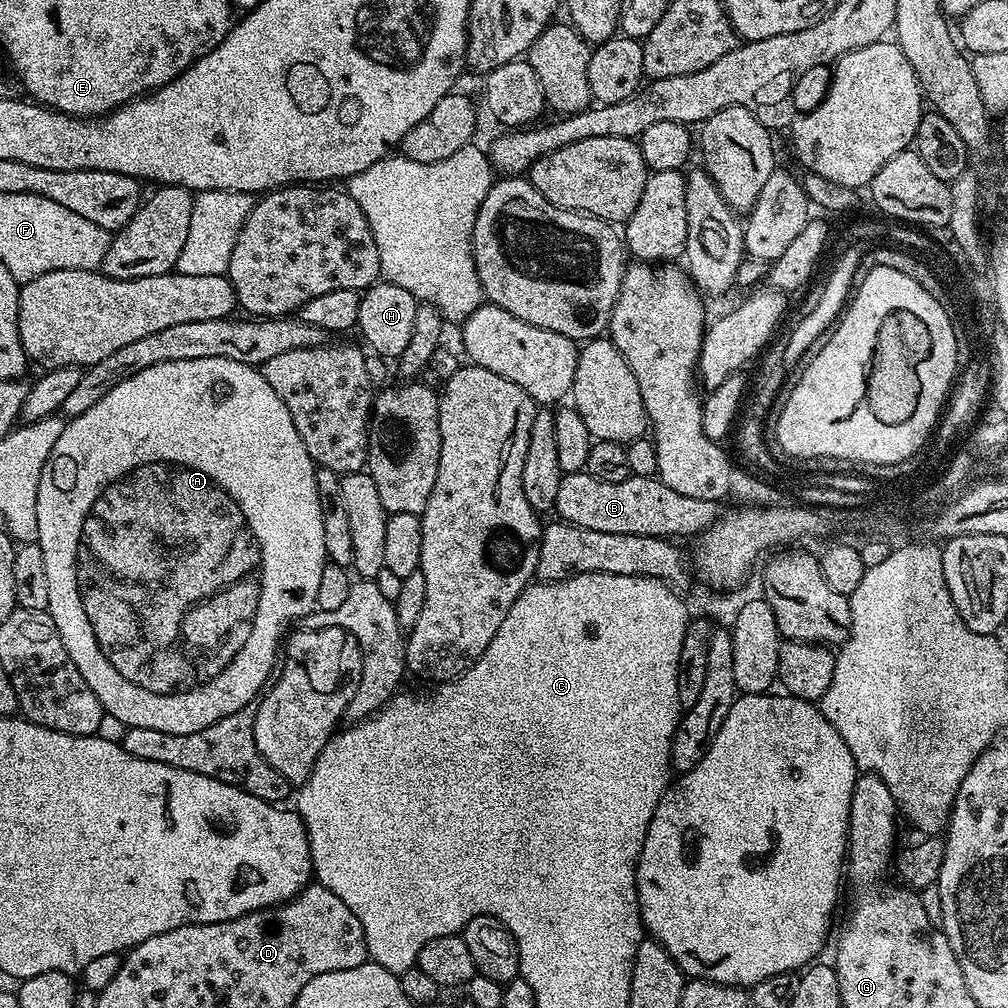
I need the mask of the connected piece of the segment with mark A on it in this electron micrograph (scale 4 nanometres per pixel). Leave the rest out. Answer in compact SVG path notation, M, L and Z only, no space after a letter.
M190 358L190 362L158 362L158 366L138 370L138 374L118 382L118 386L110 389L106 398L94 402L94 406L90 406L86 414L71 417L65 423L58 442L55 443L45 462L37 488L37 541L46 558L46 582L50 582L50 602L46 610L54 618L54 626L62 638L62 646L66 646L66 654L70 654L74 666L78 666L78 674L86 678L86 686L94 690L98 702L104 707L107 715L118 718L118 722L122 722L128 728L146 726L150 730L166 730L166 734L194 734L194 730L206 730L206 726L234 714L261 695L262 689L269 683L268 675L276 664L276 647L279 644L281 647L282 637L286 632L284 627L287 626L288 620L299 621L316 608L318 581L322 579L322 570L326 563L322 542L322 506L318 502L316 470L317 465L313 464L310 454L306 454L306 446L302 446L298 430L294 430L294 418L290 418L286 402L282 402L282 398L274 394L270 382L266 382L263 371L259 367L234 362L230 358Z

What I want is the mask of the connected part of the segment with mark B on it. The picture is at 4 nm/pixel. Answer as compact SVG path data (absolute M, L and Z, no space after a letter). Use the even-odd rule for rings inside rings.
M585 470L561 475L554 512L565 524L602 530L602 534L695 538L721 516L720 507L714 500L678 494L678 490L670 490L656 476L630 475L626 482L602 482Z

